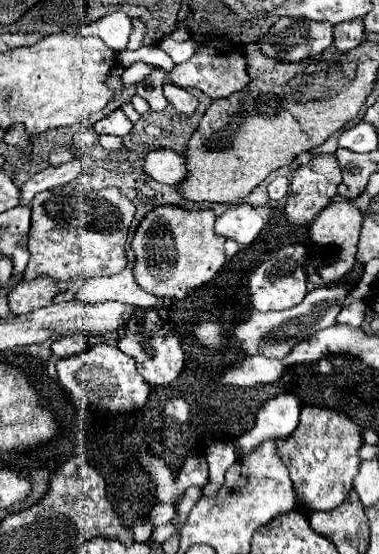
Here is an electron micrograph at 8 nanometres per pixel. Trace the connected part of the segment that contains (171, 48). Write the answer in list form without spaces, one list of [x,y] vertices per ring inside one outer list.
[[[171,38],[163,39],[158,47],[161,48],[166,54],[169,54],[177,64],[189,60],[193,56],[193,52],[197,50],[197,44],[193,40],[187,40],[187,42],[176,42]]]

